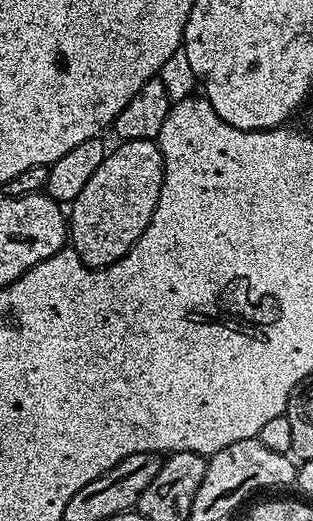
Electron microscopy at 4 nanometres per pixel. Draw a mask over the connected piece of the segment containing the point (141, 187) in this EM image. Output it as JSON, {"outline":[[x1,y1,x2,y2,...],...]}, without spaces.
{"outline":[[154,139,122,141,119,145,106,153,98,171,69,206,70,245,82,264,93,269,117,262,143,234,154,214,165,174,162,152]]}

